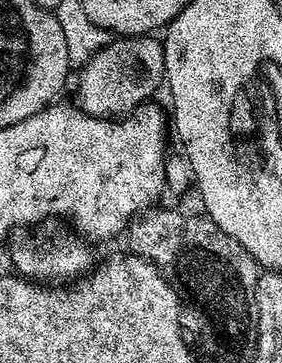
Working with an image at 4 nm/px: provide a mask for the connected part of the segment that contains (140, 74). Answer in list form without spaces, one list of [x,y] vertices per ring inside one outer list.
[[[117,36],[80,67],[76,105],[84,114],[110,120],[129,116],[165,82],[165,44],[157,36]]]

